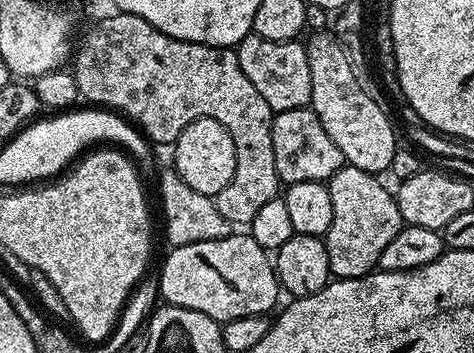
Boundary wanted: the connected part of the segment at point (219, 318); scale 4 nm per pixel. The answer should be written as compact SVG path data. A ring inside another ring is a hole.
M232 231L222 239L177 245L171 252L160 269L160 293L167 304L193 309L202 315L213 317L217 323L233 321L246 315L268 315L272 308L277 308L276 300L282 297L282 290L276 279L273 258L269 250L262 248L247 232Z

